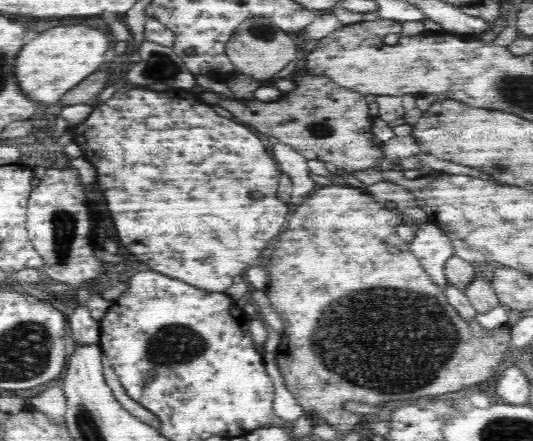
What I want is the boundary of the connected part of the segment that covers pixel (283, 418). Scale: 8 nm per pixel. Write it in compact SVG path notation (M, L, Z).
M265 350L262 355L266 364L267 374L270 375L271 380L274 382L275 398L273 398L273 410L279 422L283 424L291 423L303 415L304 410L297 403L297 399L291 395L291 392L287 391L287 386L276 363L277 353L271 353Z

